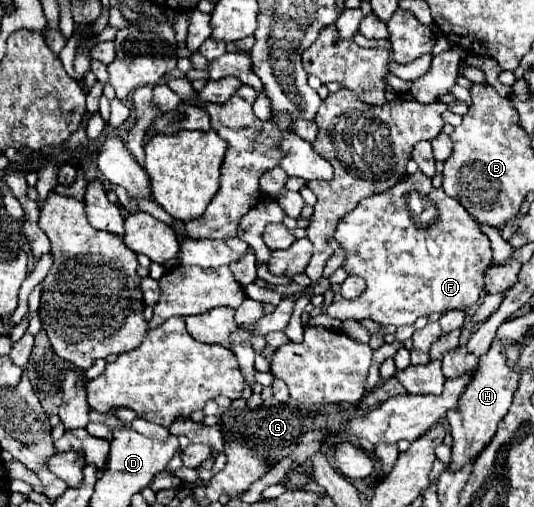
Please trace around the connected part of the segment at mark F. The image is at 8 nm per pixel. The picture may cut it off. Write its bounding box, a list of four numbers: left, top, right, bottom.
[324,172,492,324]

